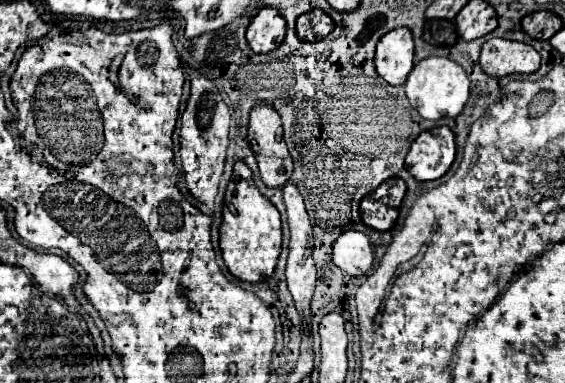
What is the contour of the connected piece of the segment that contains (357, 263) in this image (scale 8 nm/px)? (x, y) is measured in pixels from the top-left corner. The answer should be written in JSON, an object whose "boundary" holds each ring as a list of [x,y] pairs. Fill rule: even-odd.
{"boundary":[[[344,231],[332,243],[332,263],[344,273],[360,277],[372,269],[374,249],[362,231]]]}

